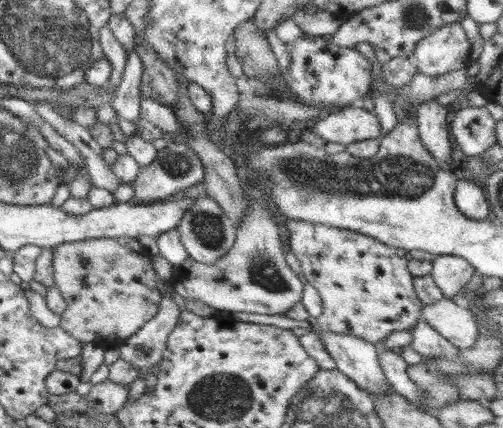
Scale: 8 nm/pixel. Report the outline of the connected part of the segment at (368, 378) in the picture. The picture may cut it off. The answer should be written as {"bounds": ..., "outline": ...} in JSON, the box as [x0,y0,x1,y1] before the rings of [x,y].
{"bounds":[311,320,389,393],"outline":[[[311,320],[311,332],[317,333],[326,351],[336,362],[337,370],[346,374],[354,383],[368,393],[387,393],[389,381],[379,362],[379,347],[353,335],[321,331]]]}

